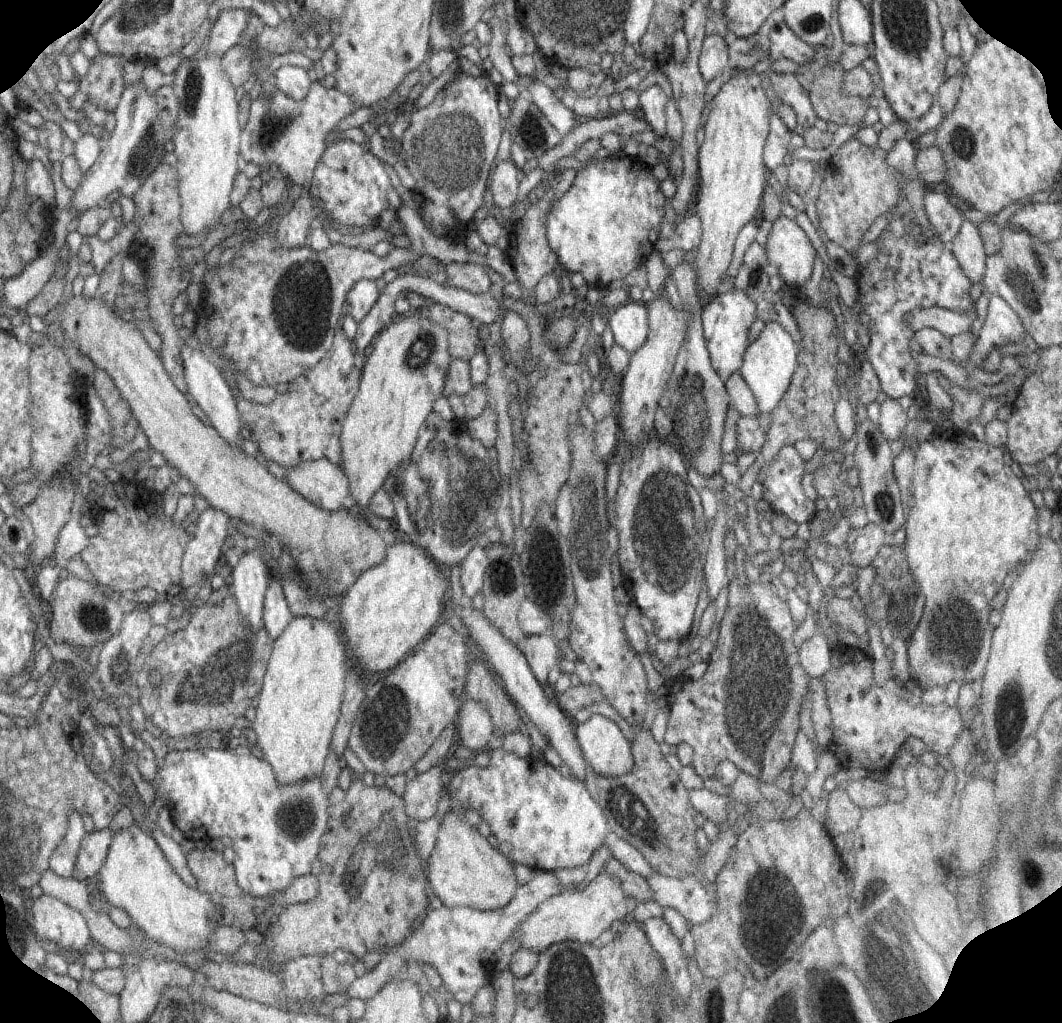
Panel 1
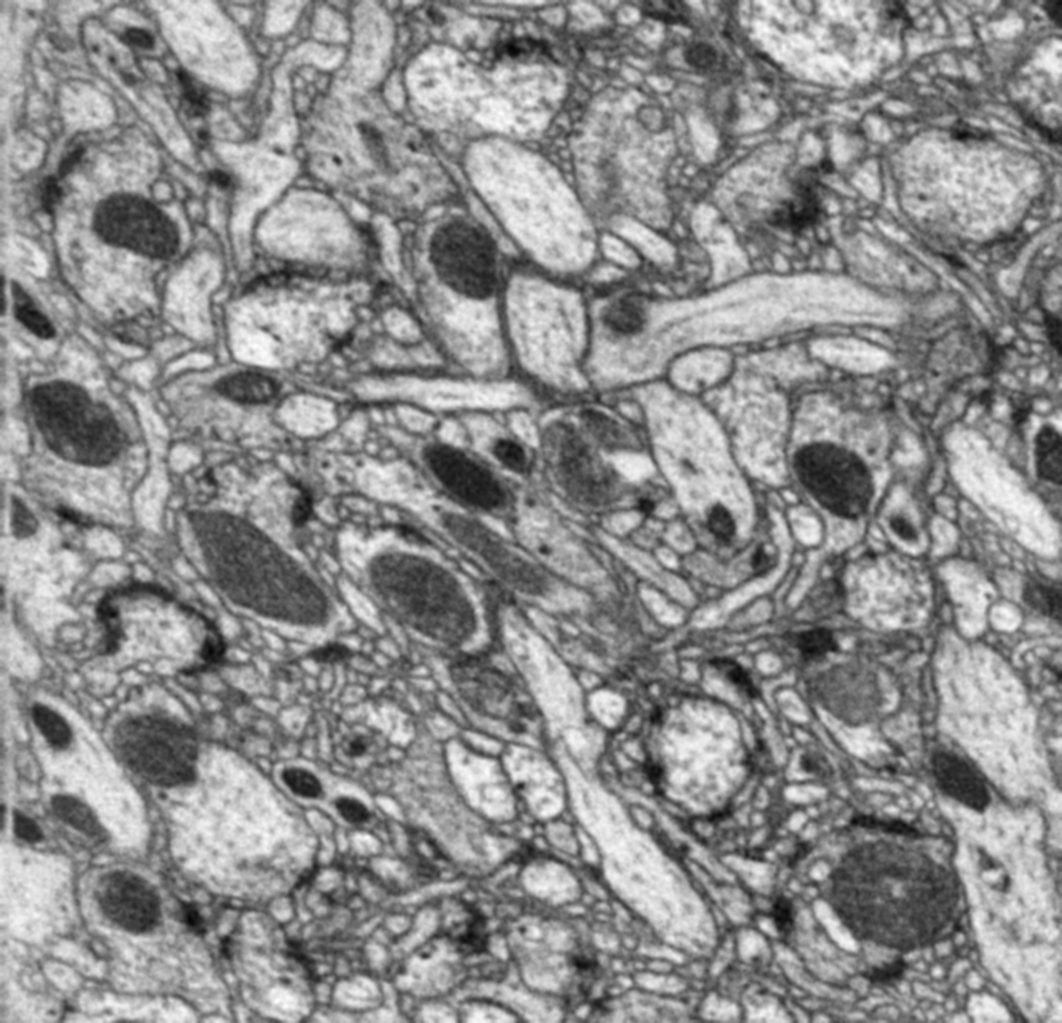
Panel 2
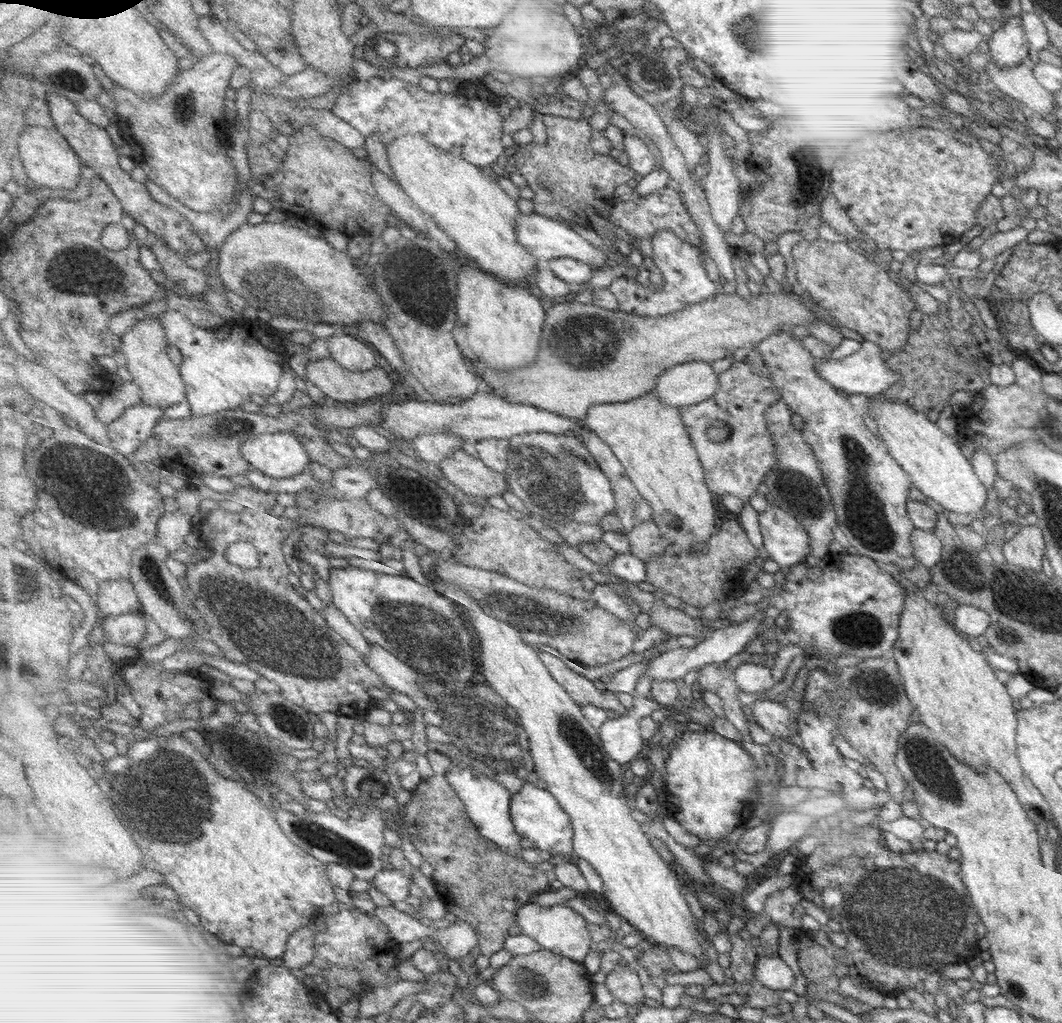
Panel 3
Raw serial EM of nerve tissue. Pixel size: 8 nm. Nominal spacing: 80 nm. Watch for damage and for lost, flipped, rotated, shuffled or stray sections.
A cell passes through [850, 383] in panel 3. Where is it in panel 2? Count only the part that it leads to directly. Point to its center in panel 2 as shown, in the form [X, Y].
[853, 355]

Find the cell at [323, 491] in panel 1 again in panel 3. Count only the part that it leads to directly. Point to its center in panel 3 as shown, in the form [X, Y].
[688, 385]

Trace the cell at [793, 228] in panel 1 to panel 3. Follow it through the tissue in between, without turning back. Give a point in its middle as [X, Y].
[558, 928]

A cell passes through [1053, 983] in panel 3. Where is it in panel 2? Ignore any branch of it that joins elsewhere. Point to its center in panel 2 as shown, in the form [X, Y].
[1015, 917]

